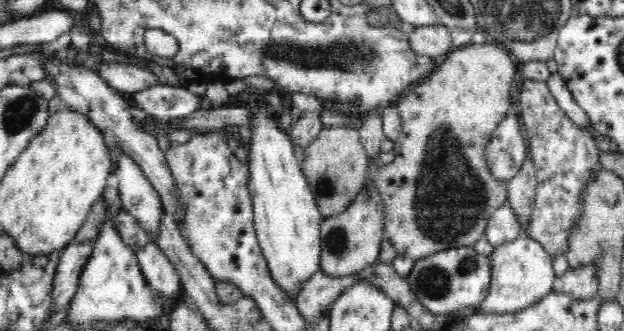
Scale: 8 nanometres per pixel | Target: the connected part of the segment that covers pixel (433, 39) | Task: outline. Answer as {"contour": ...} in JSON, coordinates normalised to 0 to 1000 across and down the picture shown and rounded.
{"contour":[[[712,76],[665,82],[655,100],[655,118],[655,139],[663,160],[702,181],[731,145],[723,127],[721,91]]]}

